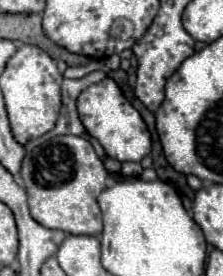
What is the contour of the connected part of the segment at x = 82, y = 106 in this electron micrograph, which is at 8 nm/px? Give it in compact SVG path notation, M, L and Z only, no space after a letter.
M105 77L99 83L89 85L77 99L77 109L79 109L79 117L85 125L85 129L99 139L99 143L103 145L103 149L107 151L109 157L117 159L117 161L141 161L145 155L149 155L151 151L151 135L149 129L143 121L143 117L139 115L139 111L125 99L123 91L119 89L119 85Z

